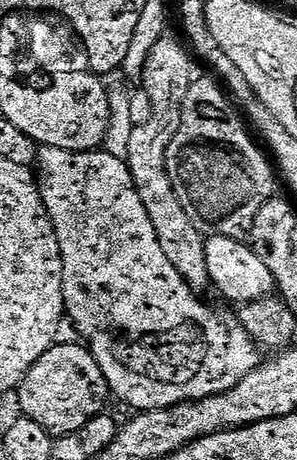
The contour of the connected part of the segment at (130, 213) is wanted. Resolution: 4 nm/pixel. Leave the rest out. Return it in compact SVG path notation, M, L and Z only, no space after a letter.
M40 147L37 161L37 183L39 193L43 199L43 205L47 208L49 218L55 227L57 242L61 246L61 258L63 259L63 307L68 321L75 323L79 331L78 339L91 351L97 366L101 366L101 374L105 374L105 382L111 388L111 395L117 401L135 408L136 413L152 412L153 410L165 410L178 404L188 404L194 400L205 400L210 396L220 395L222 392L233 390L241 381L258 368L261 364L261 349L255 343L255 339L239 325L239 317L234 311L218 312L210 308L202 300L200 293L192 288L183 275L165 258L165 250L161 250L161 242L157 238L157 230L153 230L153 222L149 218L149 210L141 202L141 194L135 189L135 183L131 177L131 171L127 169L126 159L115 156L106 150L93 152L70 152L69 150L57 150L56 148Z

